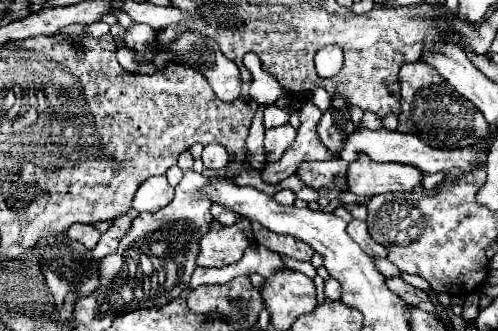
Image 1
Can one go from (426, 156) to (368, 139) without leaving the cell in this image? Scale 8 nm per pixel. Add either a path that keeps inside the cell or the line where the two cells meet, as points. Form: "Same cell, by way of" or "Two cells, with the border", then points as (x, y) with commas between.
Same cell, by way of (410, 156)

